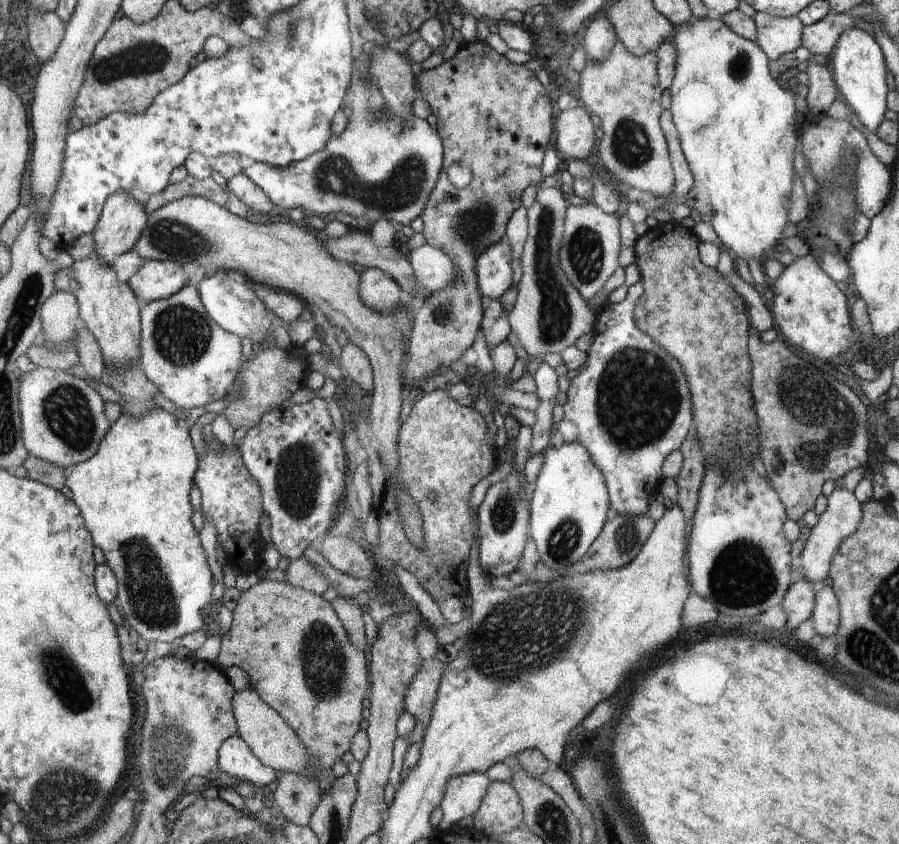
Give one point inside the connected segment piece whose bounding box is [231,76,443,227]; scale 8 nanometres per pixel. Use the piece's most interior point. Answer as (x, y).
(382, 166)

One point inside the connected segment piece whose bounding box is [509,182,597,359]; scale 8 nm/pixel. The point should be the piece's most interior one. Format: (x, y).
(549, 315)

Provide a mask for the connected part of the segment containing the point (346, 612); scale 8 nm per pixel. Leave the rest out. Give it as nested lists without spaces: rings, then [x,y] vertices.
[[[340,594],[330,604],[335,610],[336,616],[341,620],[342,626],[346,629],[350,642],[359,651],[367,654],[369,647],[364,634],[364,622],[362,621],[365,609],[354,604],[352,599],[343,597]]]

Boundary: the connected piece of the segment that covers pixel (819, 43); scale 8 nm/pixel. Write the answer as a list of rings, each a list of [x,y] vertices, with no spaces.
[[[846,13],[827,14],[822,20],[806,25],[801,32],[801,46],[811,55],[830,57],[841,32],[847,28],[858,27],[873,36],[871,23],[865,19],[851,17]]]

